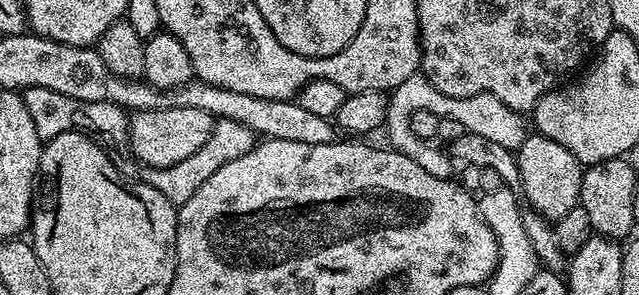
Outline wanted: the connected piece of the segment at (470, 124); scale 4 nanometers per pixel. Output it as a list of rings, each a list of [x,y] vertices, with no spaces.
[[[421,72],[409,76],[409,80],[401,80],[401,84],[397,84],[394,90],[390,91],[387,100],[388,119],[410,120],[415,110],[433,112],[439,119],[457,120],[458,123],[464,125],[466,133],[485,136],[485,140],[493,140],[493,144],[501,144],[501,148],[512,152],[518,151],[520,144],[527,139],[529,133],[528,119],[526,122],[523,119],[526,117],[520,111],[509,108],[509,104],[497,100],[497,96],[492,94],[461,96],[460,98],[447,96],[445,92],[439,92]]]

